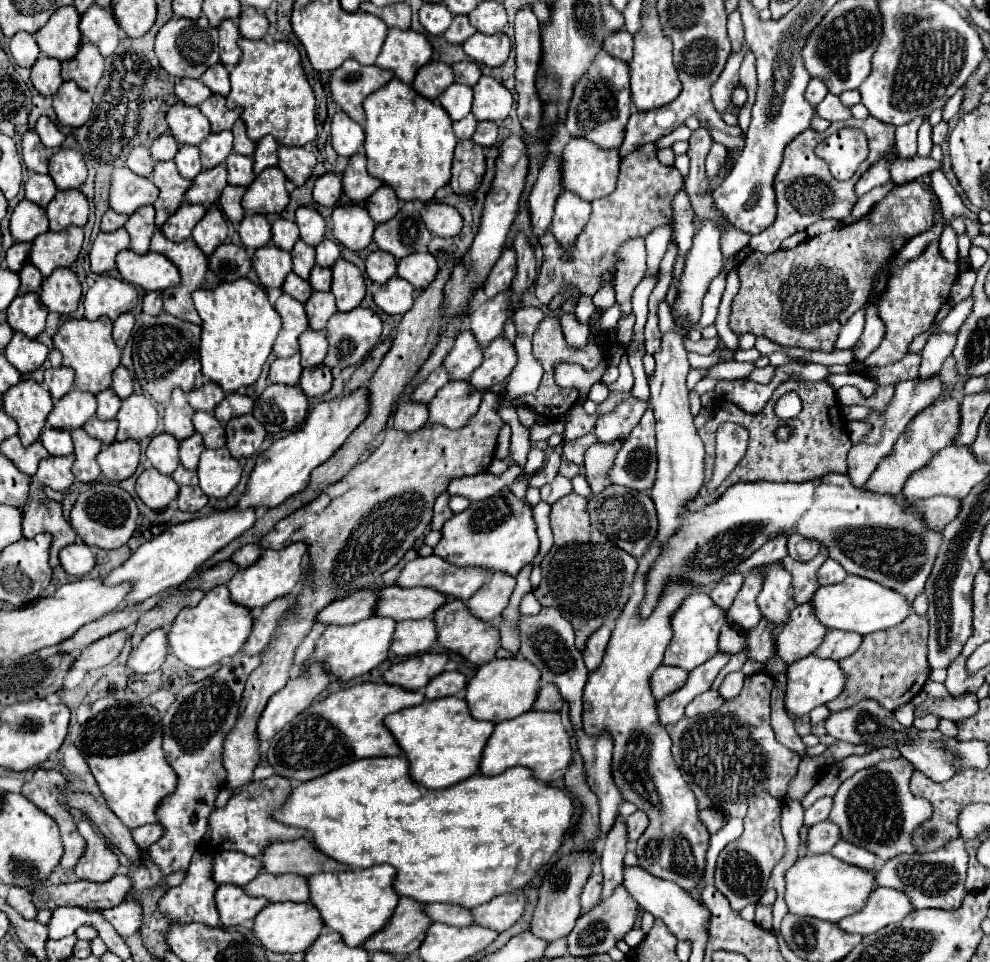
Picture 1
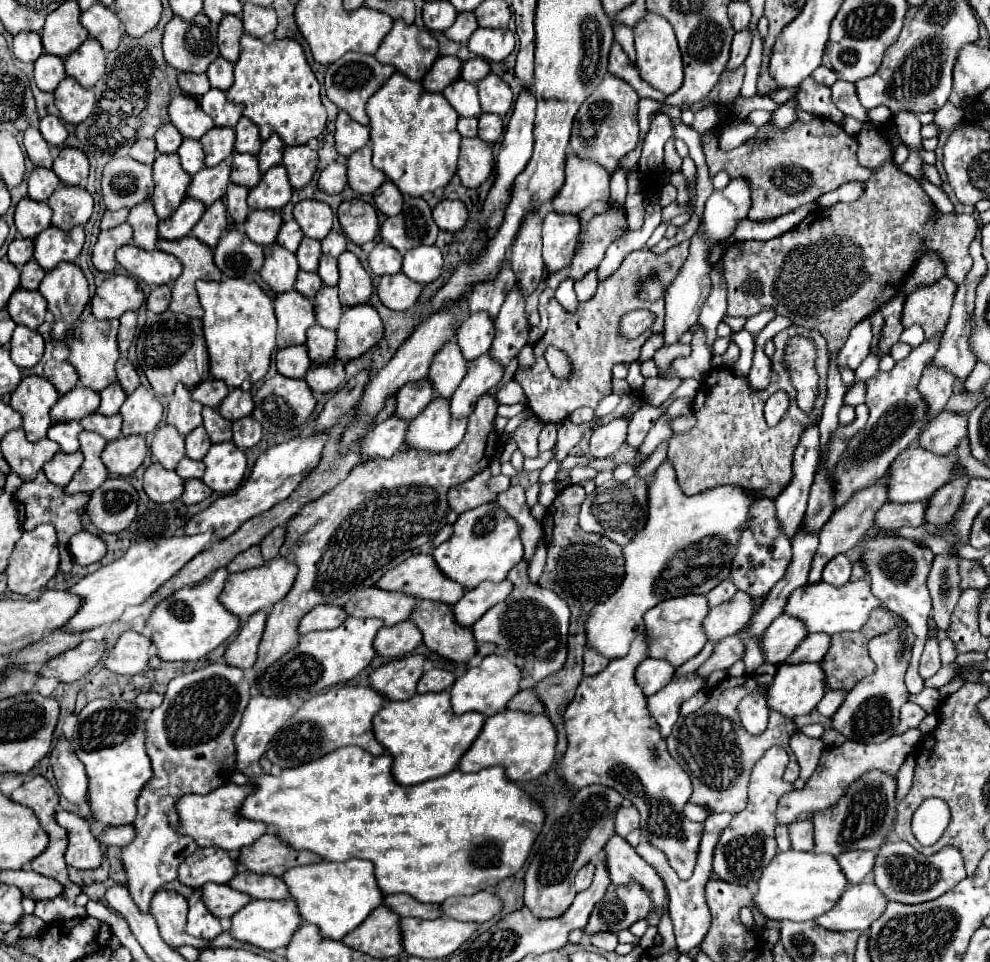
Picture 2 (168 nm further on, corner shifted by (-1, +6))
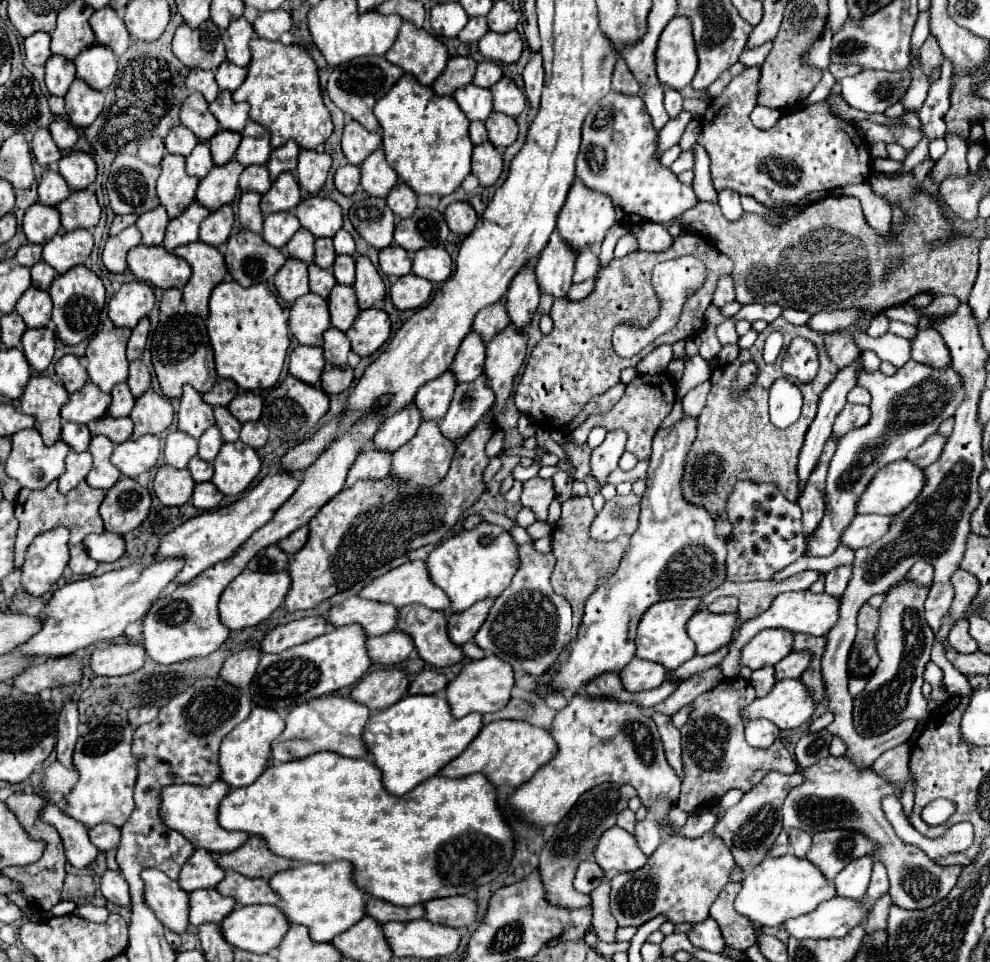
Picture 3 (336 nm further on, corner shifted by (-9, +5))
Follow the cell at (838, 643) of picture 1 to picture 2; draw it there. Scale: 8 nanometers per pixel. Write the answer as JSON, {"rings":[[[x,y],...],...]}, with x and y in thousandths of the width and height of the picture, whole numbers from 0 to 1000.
{"rings":[[[816,659],[802,680],[794,688],[830,688],[834,682],[834,676],[838,676],[838,661],[836,659]]]}

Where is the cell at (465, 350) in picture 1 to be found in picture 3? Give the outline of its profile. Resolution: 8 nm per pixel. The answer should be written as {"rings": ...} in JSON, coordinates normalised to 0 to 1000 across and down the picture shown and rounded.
{"rings":[[[457,386],[446,388],[438,396],[432,396],[426,404],[422,404],[418,413],[418,421],[424,427],[426,438],[446,438],[455,423],[455,413],[459,411],[461,394]]]}

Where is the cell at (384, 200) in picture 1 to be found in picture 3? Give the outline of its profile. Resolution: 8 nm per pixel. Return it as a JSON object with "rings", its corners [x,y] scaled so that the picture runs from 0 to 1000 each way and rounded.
{"rings":[[[402,188],[402,190],[396,194],[394,203],[390,205],[392,215],[398,219],[398,223],[402,223],[402,226],[406,226],[406,228],[410,228],[410,226],[414,226],[414,223],[418,221],[420,209],[422,209],[420,201],[418,201],[408,188]]]}

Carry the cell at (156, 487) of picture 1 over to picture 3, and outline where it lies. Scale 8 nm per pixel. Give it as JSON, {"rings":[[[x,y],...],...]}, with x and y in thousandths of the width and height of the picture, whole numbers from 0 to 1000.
{"rings":[[[164,483],[156,496],[156,510],[166,525],[186,525],[196,510],[196,500],[190,488]]]}

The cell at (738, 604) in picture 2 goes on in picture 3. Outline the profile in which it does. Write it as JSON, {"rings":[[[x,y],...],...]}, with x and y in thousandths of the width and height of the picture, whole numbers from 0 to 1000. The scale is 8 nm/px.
{"rings":[[[717,635],[699,639],[693,648],[693,656],[703,670],[703,679],[713,681],[733,670],[739,662],[743,643],[745,639],[721,639]]]}

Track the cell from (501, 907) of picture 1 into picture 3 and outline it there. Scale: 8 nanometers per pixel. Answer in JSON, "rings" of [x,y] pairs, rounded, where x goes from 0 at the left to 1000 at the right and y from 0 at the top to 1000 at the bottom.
{"rings":[[[451,932],[451,935],[434,935],[434,939],[426,939],[430,945],[430,955],[451,964],[473,964],[481,955],[481,937],[475,932]]]}

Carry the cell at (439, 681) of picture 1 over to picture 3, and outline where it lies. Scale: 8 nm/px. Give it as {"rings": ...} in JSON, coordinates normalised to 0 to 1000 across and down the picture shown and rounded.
{"rings":[[[428,695],[426,700],[422,700],[416,706],[416,710],[412,714],[412,720],[414,722],[422,722],[422,720],[426,720],[426,722],[446,720],[446,716],[451,716],[451,712],[453,712],[453,708],[451,708],[451,704],[446,700],[438,698],[438,695]]]}

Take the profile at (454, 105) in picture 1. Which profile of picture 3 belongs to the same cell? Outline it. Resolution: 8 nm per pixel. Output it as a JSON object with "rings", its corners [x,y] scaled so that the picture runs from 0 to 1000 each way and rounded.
{"rings":[[[471,88],[459,97],[465,113],[475,126],[491,126],[497,117],[497,97],[483,88]]]}

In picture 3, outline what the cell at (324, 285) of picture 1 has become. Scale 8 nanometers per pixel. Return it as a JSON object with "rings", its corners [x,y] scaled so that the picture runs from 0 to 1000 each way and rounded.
{"rings":[[[341,265],[337,271],[337,288],[341,294],[356,296],[358,294],[358,284],[360,284],[360,269],[356,265]]]}

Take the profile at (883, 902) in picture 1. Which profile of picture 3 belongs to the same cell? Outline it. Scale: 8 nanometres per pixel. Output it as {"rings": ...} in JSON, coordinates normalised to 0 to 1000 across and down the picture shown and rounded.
{"rings":[[[842,932],[828,939],[818,951],[808,951],[806,955],[796,955],[790,964],[802,976],[840,976],[853,974],[863,962],[877,953],[879,939]]]}

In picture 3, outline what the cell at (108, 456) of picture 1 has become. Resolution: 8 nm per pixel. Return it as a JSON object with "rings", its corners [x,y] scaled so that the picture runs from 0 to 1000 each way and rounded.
{"rings":[[[143,452],[141,456],[129,456],[117,463],[113,471],[113,483],[117,483],[127,496],[139,496],[152,490],[162,473],[162,456],[156,452]]]}

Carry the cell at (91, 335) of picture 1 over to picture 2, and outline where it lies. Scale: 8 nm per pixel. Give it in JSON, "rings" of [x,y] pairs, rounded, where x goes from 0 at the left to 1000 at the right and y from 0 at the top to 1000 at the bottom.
{"rings":[[[93,333],[93,335],[81,335],[71,351],[71,370],[69,376],[77,383],[81,391],[81,399],[87,403],[93,403],[97,407],[105,405],[113,397],[117,397],[117,385],[115,378],[121,370],[119,366],[119,335],[117,333]]]}

